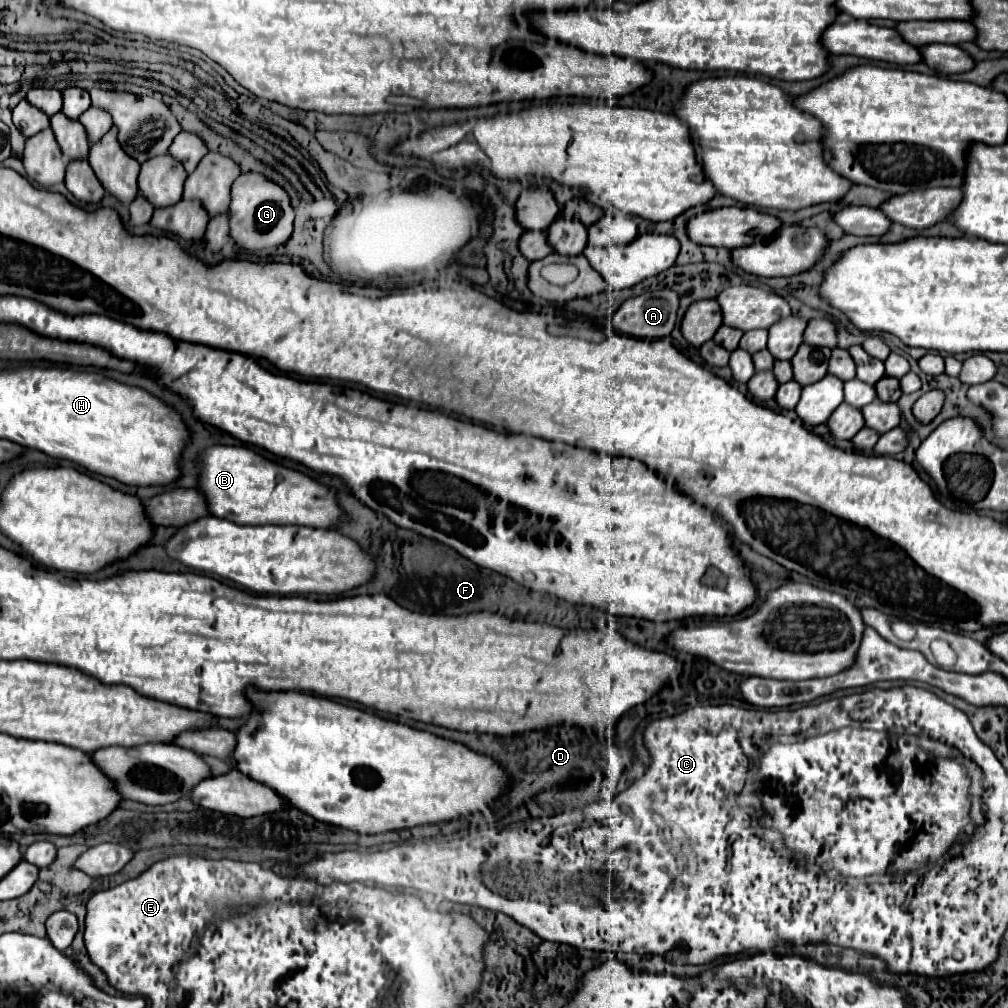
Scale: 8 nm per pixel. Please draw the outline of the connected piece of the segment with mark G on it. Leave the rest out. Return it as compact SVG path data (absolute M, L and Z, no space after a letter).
M248 172L240 174L232 184L232 202L228 208L230 218L230 238L244 250L258 252L264 248L284 244L292 234L292 206L288 194L274 182L260 174Z

